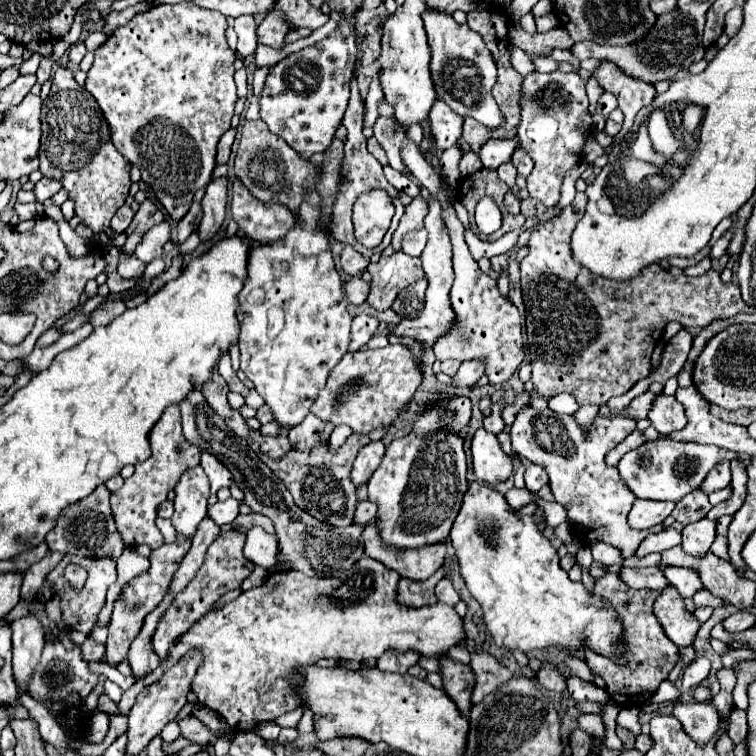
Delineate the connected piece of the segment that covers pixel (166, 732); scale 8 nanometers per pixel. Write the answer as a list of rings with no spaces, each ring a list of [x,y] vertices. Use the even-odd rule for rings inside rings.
[[[175,720],[169,722],[162,730],[161,737],[164,741],[171,743],[181,734],[180,728]]]

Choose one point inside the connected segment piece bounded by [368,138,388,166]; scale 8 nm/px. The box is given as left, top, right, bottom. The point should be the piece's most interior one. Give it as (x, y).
(374, 146)

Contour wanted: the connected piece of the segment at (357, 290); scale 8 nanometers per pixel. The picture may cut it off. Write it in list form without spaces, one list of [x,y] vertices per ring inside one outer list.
[[[352,278],[352,280],[348,280],[348,282],[344,284],[344,292],[346,292],[348,300],[350,300],[352,304],[356,304],[356,306],[360,306],[360,304],[366,300],[368,290],[370,290],[370,286],[368,286],[364,280],[360,280],[360,278]]]

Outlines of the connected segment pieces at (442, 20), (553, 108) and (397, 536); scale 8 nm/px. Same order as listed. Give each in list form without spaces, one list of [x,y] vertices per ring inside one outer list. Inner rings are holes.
[[[426,10],[422,18],[428,34],[428,46],[432,50],[430,72],[438,98],[444,100],[462,118],[472,116],[488,128],[502,126],[504,116],[492,98],[492,86],[496,84],[496,64],[482,36],[468,26],[456,24],[452,16],[438,10]]]
[[[528,74],[522,84],[522,120],[518,126],[518,138],[522,148],[534,160],[534,170],[526,178],[526,186],[532,198],[540,200],[546,208],[552,208],[558,200],[558,188],[566,170],[582,160],[584,134],[578,132],[580,116],[588,110],[586,82],[578,74]]]
[[[432,432],[430,436],[404,436],[394,440],[382,464],[368,480],[368,496],[378,504],[378,524],[384,542],[398,548],[418,548],[444,542],[466,494],[464,438],[454,432]]]

